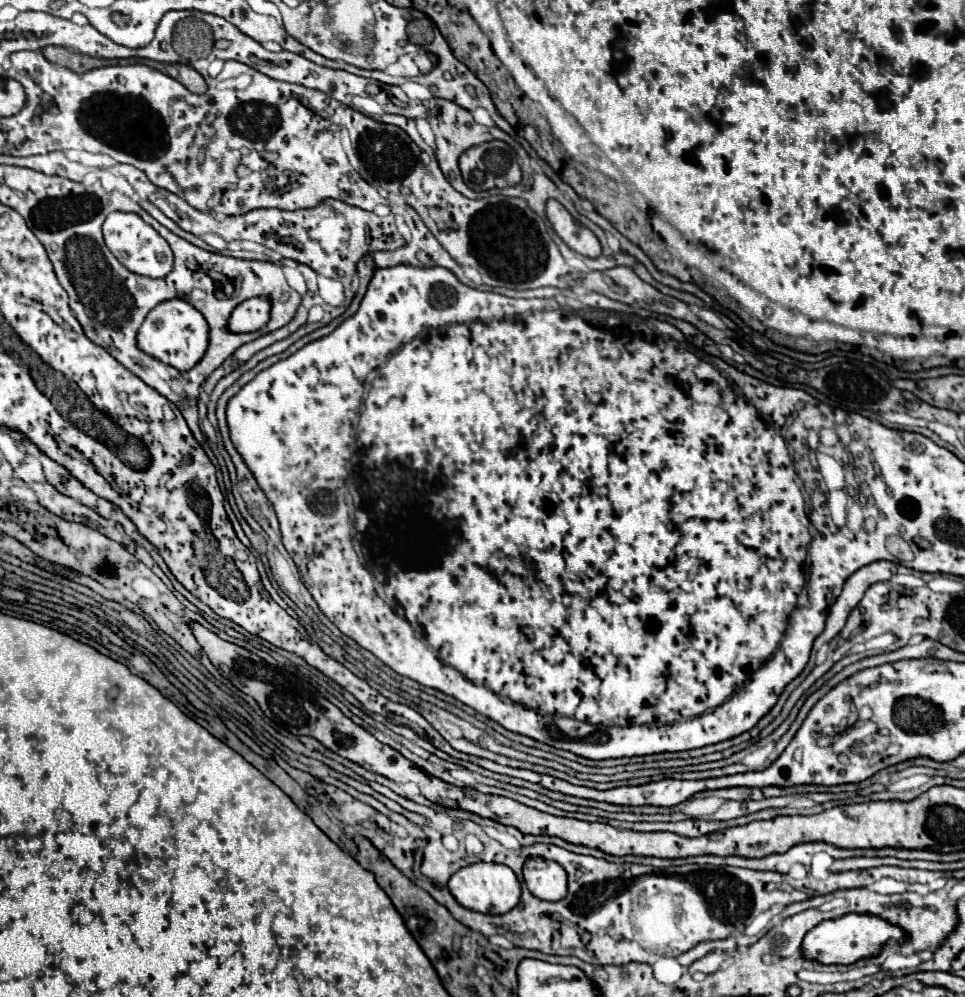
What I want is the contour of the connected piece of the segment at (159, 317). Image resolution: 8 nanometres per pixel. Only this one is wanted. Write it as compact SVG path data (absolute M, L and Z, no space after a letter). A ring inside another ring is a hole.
M170 299L170 301L156 305L148 313L146 321L142 323L138 331L138 345L148 355L160 359L166 365L172 365L174 369L178 369L178 359L186 355L190 359L188 369L192 369L204 355L204 347L208 349L208 323L204 321L204 315L198 309L194 309L188 301ZM200 337L202 337L202 347L200 347Z

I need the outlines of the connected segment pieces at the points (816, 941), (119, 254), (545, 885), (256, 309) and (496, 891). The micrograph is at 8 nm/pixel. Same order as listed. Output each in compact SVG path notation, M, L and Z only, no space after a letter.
M848 913L844 917L828 919L816 925L804 937L802 949L808 959L820 961L824 965L834 965L834 963L852 965L860 959L876 957L876 953L880 953L880 949L884 949L888 941L904 941L906 937L908 933L904 933L904 929L896 929L896 925L888 925L888 921L884 921L882 917L870 913Z
M110 213L104 221L104 239L106 247L112 251L112 255L132 273L144 273L142 277L166 277L168 271L160 271L160 253L172 253L168 243L148 225L140 219L136 213Z
M530 857L524 863L524 881L538 899L560 901L566 897L566 871L556 861Z
M252 297L242 301L230 315L228 329L234 333L250 333L264 327L270 319L270 301Z
M480 861L474 865L462 867L460 871L456 871L450 877L448 889L454 895L454 899L460 905L464 905L466 909L478 911L478 913L488 913L488 915L508 913L520 901L520 883L518 883L514 871L510 867L498 865L498 863L482 863Z

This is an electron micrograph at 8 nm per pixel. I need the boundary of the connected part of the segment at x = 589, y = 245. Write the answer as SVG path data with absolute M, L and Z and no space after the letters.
M556 199L546 203L546 217L556 231L556 235L576 253L584 257L598 257L600 255L600 243L596 235L580 225Z

